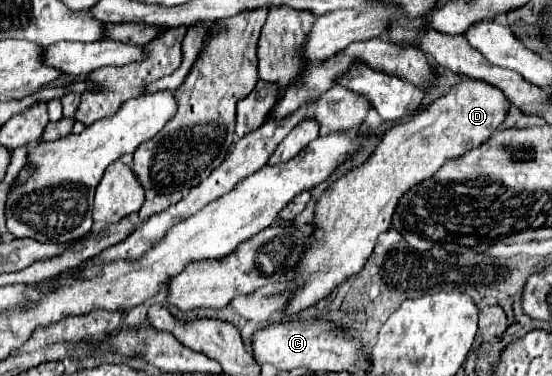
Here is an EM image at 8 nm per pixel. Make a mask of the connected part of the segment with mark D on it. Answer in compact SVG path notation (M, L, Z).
M466 79L454 85L446 95L430 103L426 109L390 127L380 139L374 153L360 165L334 181L332 189L320 199L316 207L314 227L324 231L322 241L306 247L300 257L296 279L292 289L300 287L300 293L286 305L286 313L294 315L330 295L334 285L342 283L350 275L362 271L370 257L376 239L390 227L396 201L408 191L408 187L432 177L440 165L448 159L456 159L462 153L480 147L506 119L510 109L508 99L484 81Z

